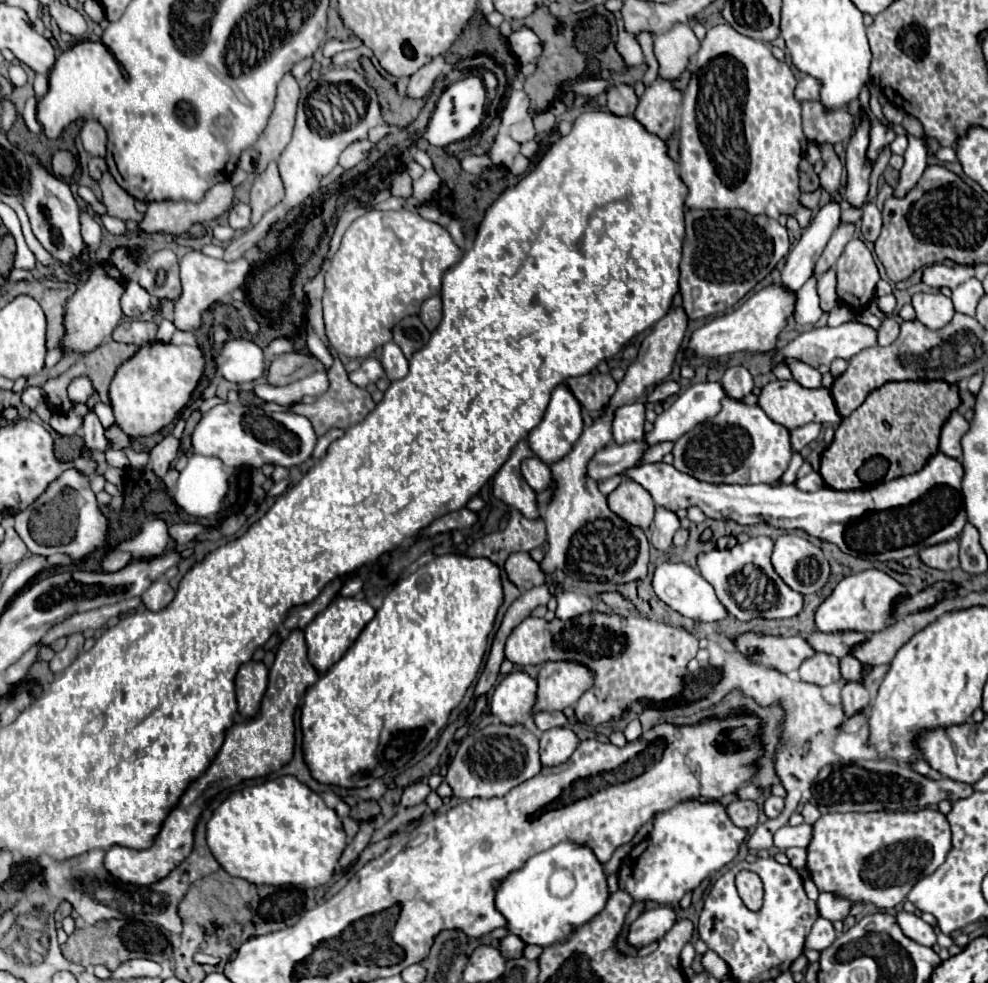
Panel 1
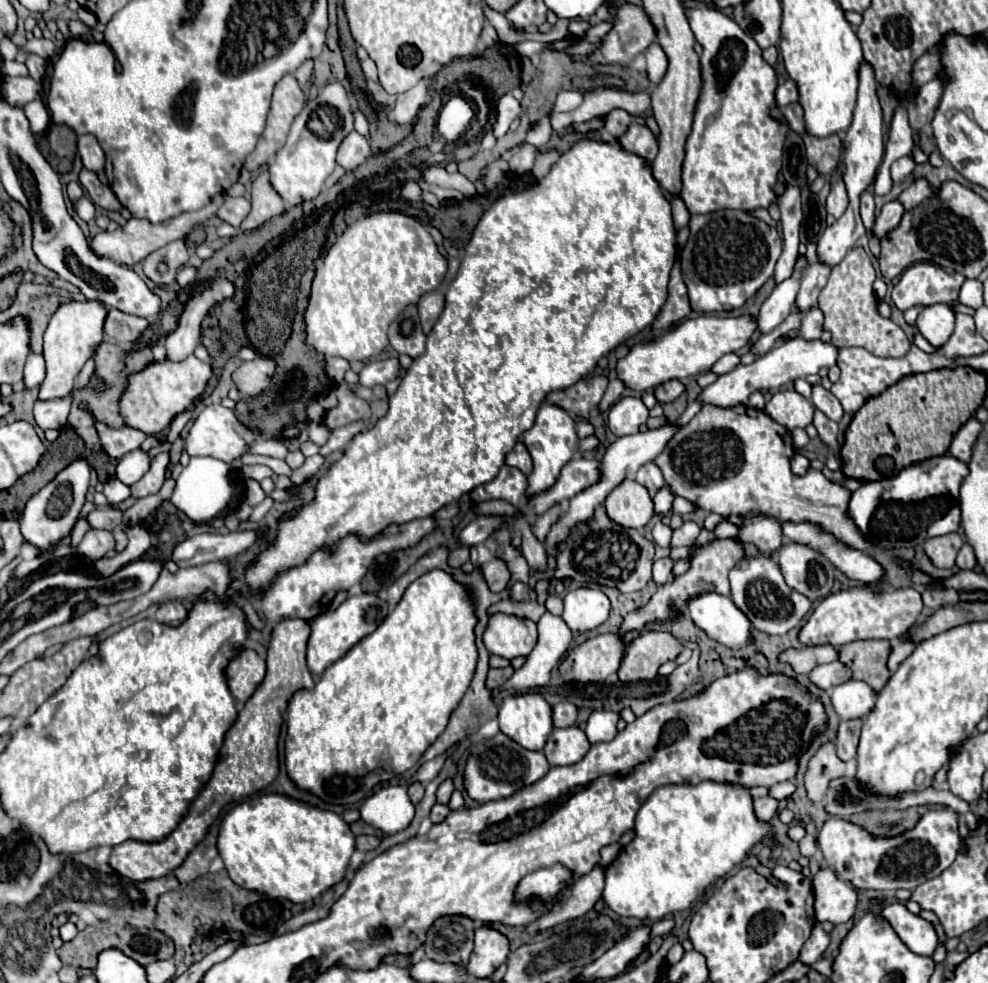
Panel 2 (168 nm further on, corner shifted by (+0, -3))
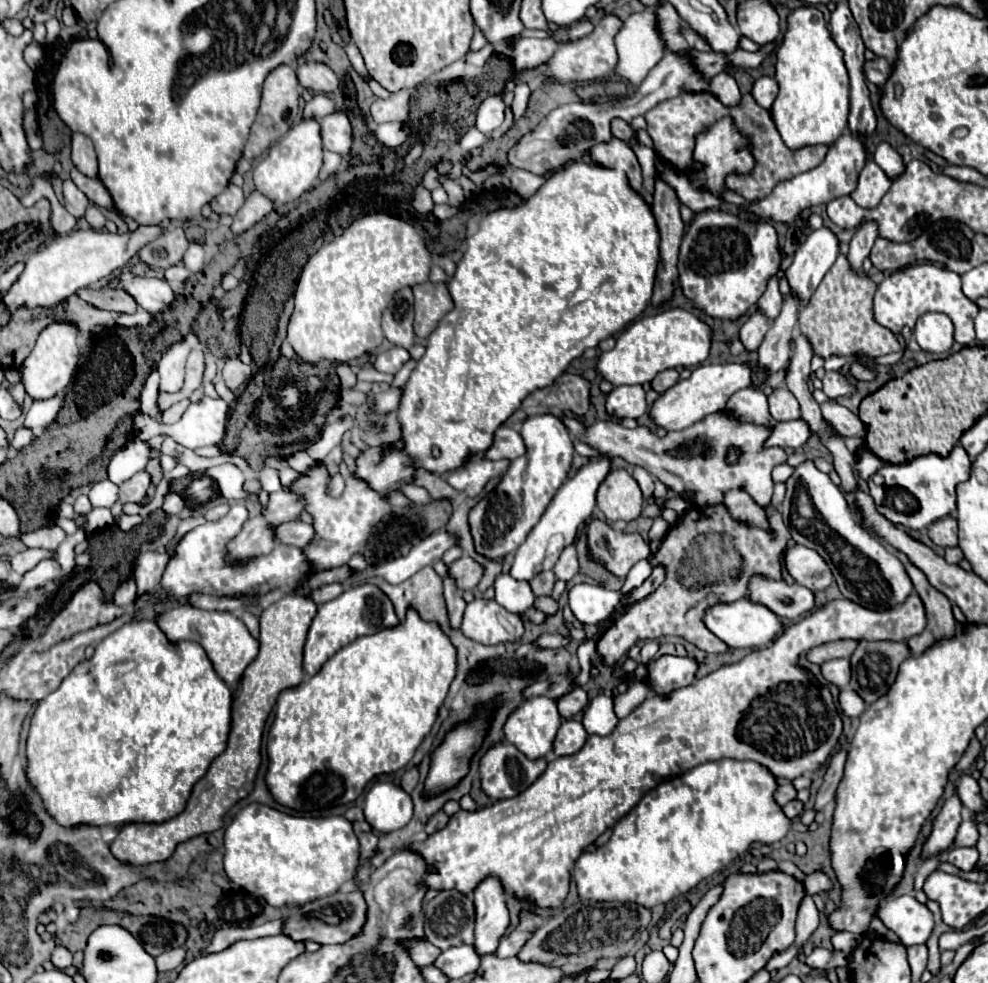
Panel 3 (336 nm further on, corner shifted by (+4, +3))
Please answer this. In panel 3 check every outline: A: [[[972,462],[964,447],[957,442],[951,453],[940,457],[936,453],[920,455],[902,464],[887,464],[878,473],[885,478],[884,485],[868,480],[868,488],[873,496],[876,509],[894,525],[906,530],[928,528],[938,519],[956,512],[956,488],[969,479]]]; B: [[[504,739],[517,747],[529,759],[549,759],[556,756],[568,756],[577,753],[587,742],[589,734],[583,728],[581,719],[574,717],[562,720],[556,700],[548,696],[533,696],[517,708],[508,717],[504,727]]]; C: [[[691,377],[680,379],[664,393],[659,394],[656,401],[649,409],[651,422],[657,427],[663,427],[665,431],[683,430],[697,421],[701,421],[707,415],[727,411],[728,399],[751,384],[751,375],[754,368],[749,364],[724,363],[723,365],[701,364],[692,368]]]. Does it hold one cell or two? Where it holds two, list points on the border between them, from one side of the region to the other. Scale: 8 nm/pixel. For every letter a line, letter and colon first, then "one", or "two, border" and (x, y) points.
A: one
B: two, border (562, 720), (554, 736), (551, 751), (553, 756)
C: one

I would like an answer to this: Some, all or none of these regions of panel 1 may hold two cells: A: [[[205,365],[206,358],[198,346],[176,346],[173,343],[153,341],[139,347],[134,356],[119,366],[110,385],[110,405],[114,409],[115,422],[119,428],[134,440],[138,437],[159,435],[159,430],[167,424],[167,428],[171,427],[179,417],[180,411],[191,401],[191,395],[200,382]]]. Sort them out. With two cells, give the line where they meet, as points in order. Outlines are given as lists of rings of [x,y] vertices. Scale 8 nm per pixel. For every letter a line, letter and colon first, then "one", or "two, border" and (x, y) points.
A: one

